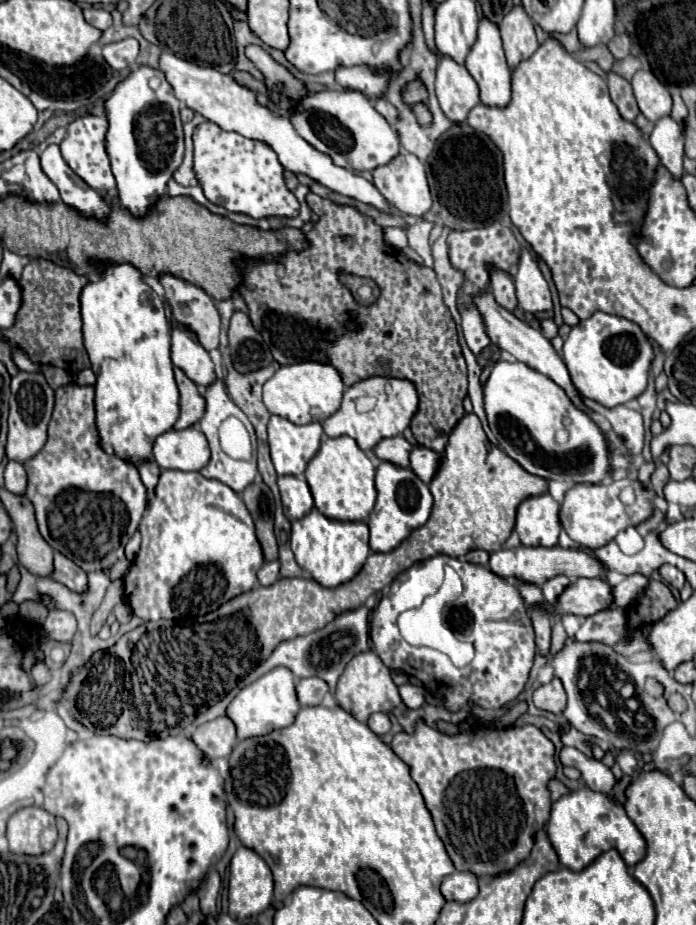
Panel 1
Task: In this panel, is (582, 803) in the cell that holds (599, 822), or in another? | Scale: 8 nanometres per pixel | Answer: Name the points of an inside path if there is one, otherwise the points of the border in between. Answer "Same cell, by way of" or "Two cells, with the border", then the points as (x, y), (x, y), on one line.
Same cell, by way of (597, 822)

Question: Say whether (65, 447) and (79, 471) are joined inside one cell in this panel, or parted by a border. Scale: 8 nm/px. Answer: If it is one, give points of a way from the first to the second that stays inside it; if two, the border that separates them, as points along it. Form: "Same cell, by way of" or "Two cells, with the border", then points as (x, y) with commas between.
Same cell, by way of (75, 467)

